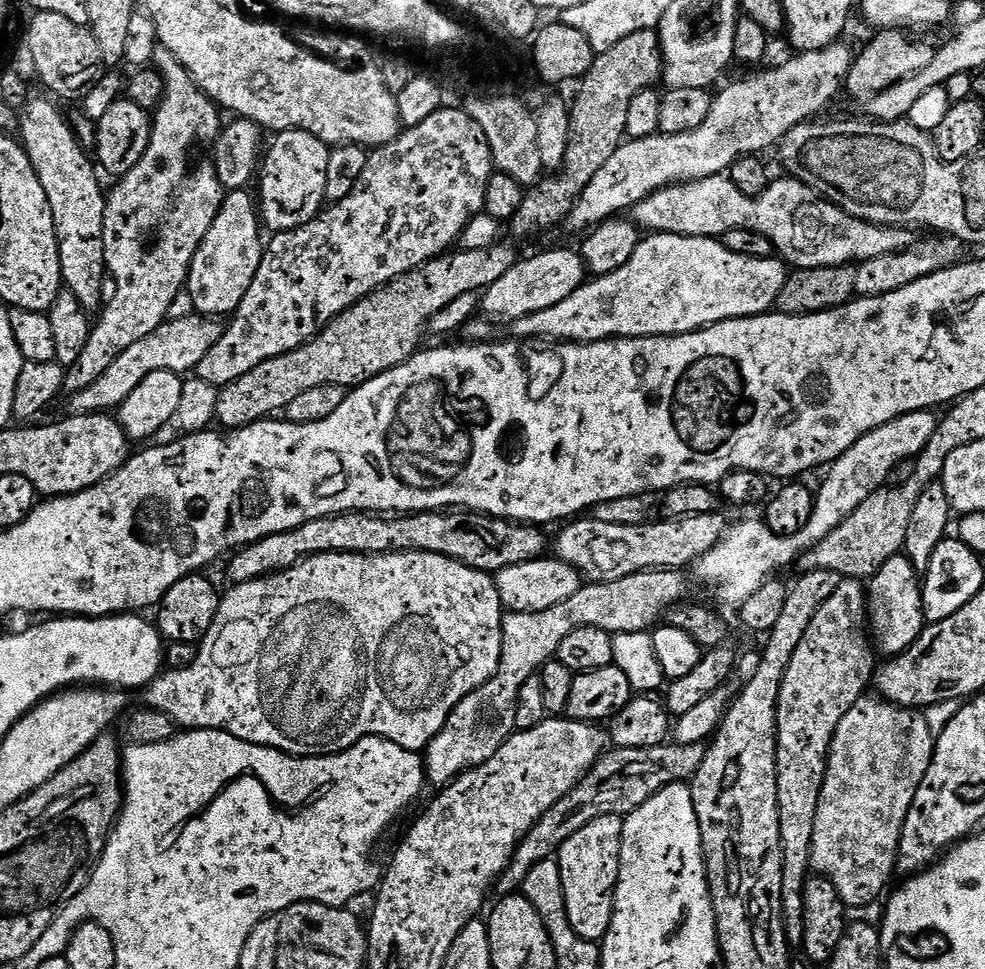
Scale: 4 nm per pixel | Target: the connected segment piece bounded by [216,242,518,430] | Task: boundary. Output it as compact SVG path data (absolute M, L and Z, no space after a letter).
M505 242L490 245L486 249L449 250L442 256L427 260L421 268L399 276L397 280L391 280L384 288L372 292L342 314L338 314L338 318L329 322L317 336L307 340L302 347L278 358L264 360L254 370L250 370L250 374L223 385L218 398L217 421L221 425L224 423L223 427L228 430L244 428L248 424L255 424L257 420L283 413L284 408L290 406L290 402L294 402L294 398L298 398L306 390L314 390L314 386L337 384L351 390L365 384L367 380L374 379L378 374L405 364L421 347L420 339L426 336L428 324L434 318L434 314L438 314L438 310L450 306L450 302L454 302L454 298L462 298L462 294L483 293L517 263L518 255L516 256L515 250Z

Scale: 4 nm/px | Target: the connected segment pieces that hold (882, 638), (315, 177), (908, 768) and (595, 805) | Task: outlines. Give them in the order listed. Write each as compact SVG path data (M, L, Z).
M904 554L887 560L867 581L866 603L871 639L881 653L885 652L885 657L891 658L905 652L926 626L922 580Z
M290 128L269 143L258 172L258 211L269 233L289 232L315 220L325 207L329 145L302 128Z
M865 698L854 702L854 706L850 706L850 710L846 710L846 714L842 718L842 722L838 722L838 730L832 739L832 745L828 751L828 765L826 766L826 774L822 782L822 794L818 798L818 814L810 817L810 847L812 850L810 868L813 873L825 876L830 882L834 882L834 890L838 890L838 894L842 898L842 902L847 907L866 906L867 903L879 901L885 895L884 887L888 884L888 879L895 873L898 868L898 857L900 854L900 835L902 834L902 826L906 822L906 814L910 810L910 806L914 802L914 794L918 794L918 786L922 782L922 778L926 774L926 770L930 770L932 765L932 749L934 747L934 728L928 725L928 720L923 711L913 710L910 708L901 708L898 704L890 704L883 698Z
M665 742L658 747L612 748L605 751L603 756L580 780L578 786L566 794L542 816L540 821L532 827L523 842L516 848L512 860L494 885L497 897L511 896L521 889L526 875L534 866L544 860L555 857L566 839L573 837L578 830L588 825L598 817L625 817L642 806L643 802L653 797L658 790L670 784L691 781L698 767L705 758L707 745L705 743L682 744L679 742Z

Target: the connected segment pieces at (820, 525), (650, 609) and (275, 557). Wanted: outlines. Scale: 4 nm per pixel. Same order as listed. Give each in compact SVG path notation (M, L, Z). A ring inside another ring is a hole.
M935 411L907 412L882 426L878 426L870 434L858 438L846 454L833 460L827 469L828 477L824 485L815 493L815 504L812 517L803 529L793 536L779 536L772 533L763 519L744 520L741 524L733 523L725 532L724 537L705 556L694 565L696 576L710 588L716 588L716 596L724 604L739 606L761 588L767 580L777 575L779 568L787 564L795 565L798 557L807 552L813 544L817 544L826 534L830 534L840 525L870 494L887 485L887 475L903 459L915 458L930 442L930 434L934 434L938 423Z
M653 570L617 580L588 582L572 598L548 610L537 613L509 611L504 617L504 645L496 676L466 694L466 698L454 706L446 726L423 753L427 783L447 786L469 768L482 766L498 754L508 737L517 731L516 707L522 686L539 673L545 662L555 657L566 634L576 628L598 628L613 634L655 629L665 610L685 599L684 575L680 570Z
M441 510L438 512L414 512L411 514L377 514L375 512L341 512L338 516L323 516L317 520L306 522L294 530L286 530L282 534L270 534L253 544L245 544L227 561L229 581L241 584L251 580L263 580L273 572L282 572L294 567L299 560L308 556L317 556L327 552L353 552L377 556L383 552L430 552L454 558L466 566L476 568L480 572L497 574L503 568L518 566L538 560L545 555L544 547L549 547L550 540L543 536L539 527L530 524L518 524L514 520L503 520L497 516L485 516L482 512L467 510Z

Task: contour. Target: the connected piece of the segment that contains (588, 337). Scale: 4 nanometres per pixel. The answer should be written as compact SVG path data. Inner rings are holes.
M657 232L641 239L638 250L634 250L626 266L618 266L618 270L610 274L589 279L578 290L574 290L570 298L562 298L562 302L546 306L546 310L538 310L515 321L515 335L520 338L543 338L577 344L593 344L599 340L629 336L681 336L687 332L697 332L699 328L708 328L712 324L747 316L762 316L765 312L773 311L789 275L785 261L780 258L743 256L710 236Z

